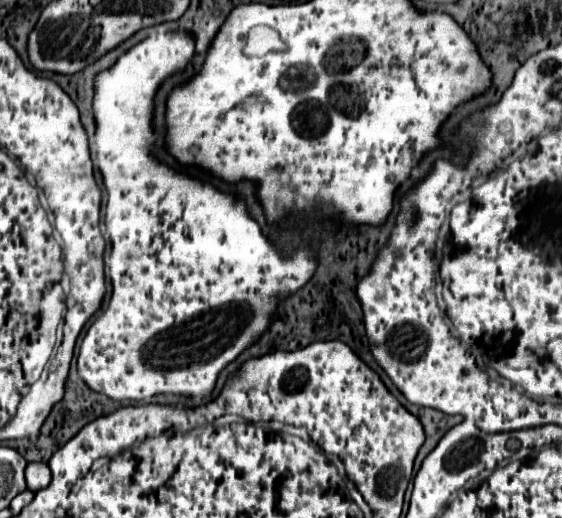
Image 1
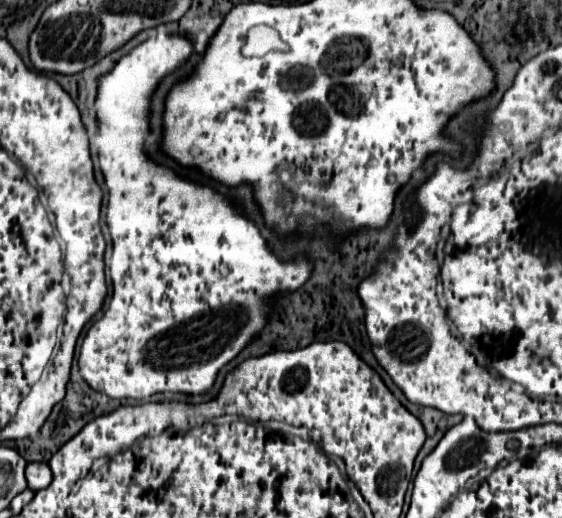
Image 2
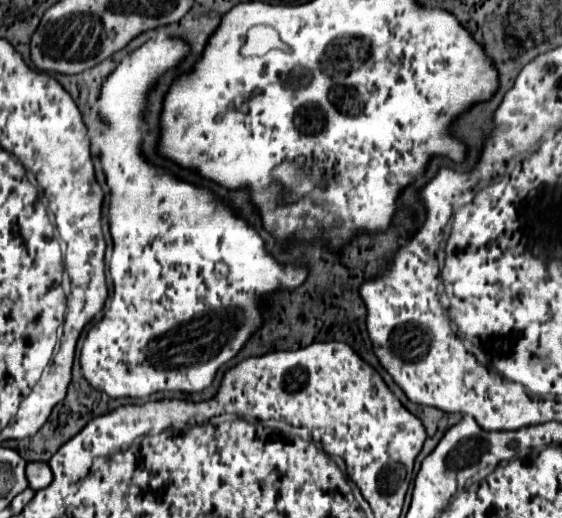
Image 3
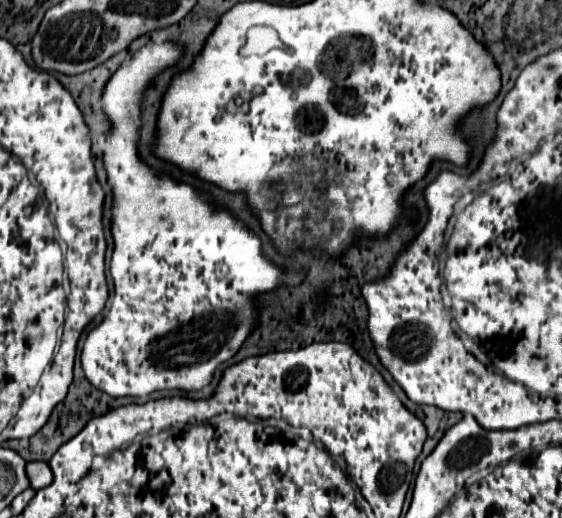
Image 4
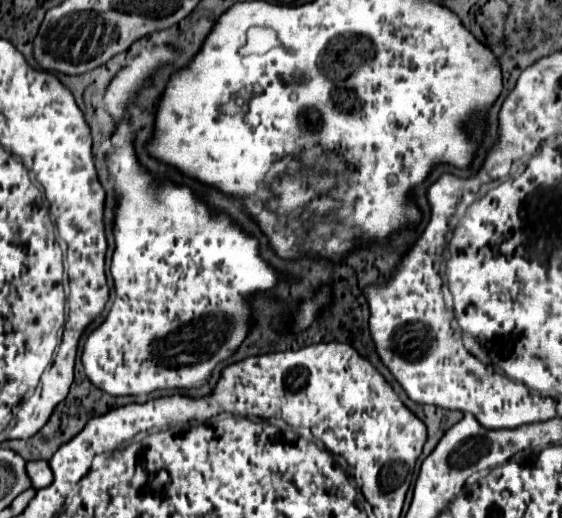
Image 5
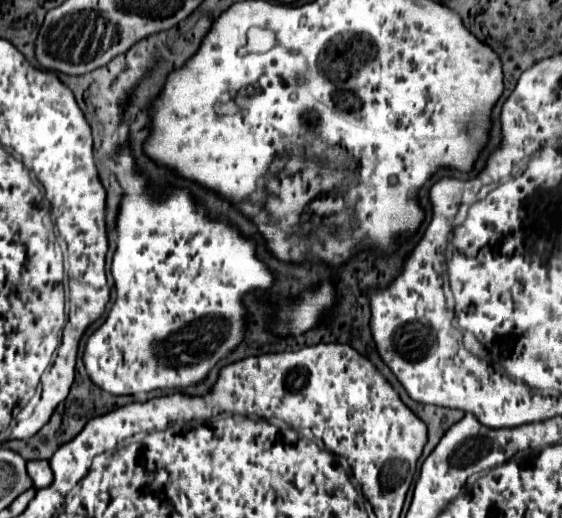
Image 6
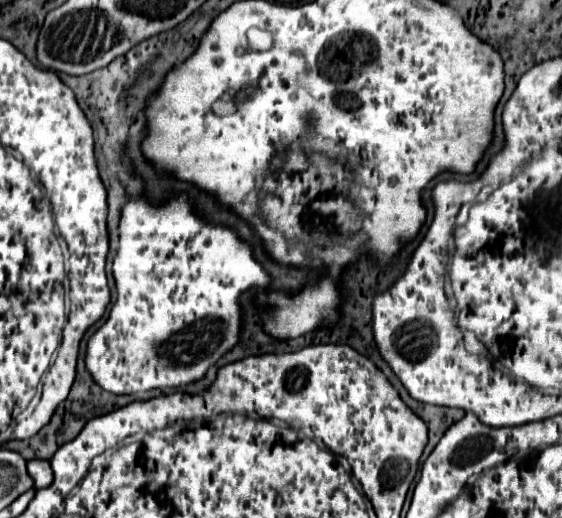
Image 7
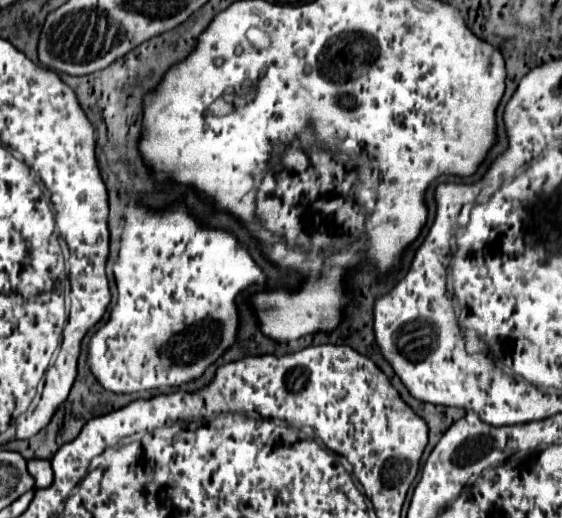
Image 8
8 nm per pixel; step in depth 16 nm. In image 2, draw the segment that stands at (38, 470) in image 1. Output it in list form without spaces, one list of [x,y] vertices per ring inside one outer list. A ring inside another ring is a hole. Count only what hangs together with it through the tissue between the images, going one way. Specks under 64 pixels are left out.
[[[30,462],[26,466],[26,480],[28,480],[28,488],[42,490],[50,484],[52,480],[52,470],[48,464],[40,464],[40,462]]]

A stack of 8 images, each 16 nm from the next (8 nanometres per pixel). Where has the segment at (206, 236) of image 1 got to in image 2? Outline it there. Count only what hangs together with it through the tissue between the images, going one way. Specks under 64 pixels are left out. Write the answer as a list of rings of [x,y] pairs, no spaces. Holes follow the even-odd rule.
[[[154,36],[148,38],[144,44],[140,44],[138,48],[134,48],[128,56],[124,56],[112,72],[104,74],[100,78],[98,84],[98,96],[96,96],[96,114],[98,114],[98,122],[100,122],[100,134],[98,134],[98,162],[100,168],[104,172],[106,178],[106,186],[110,192],[110,202],[108,202],[108,230],[114,242],[114,252],[110,258],[110,272],[112,272],[112,284],[114,284],[114,296],[110,302],[110,308],[102,314],[102,318],[98,322],[92,324],[92,328],[88,330],[82,350],[80,350],[80,374],[84,374],[84,380],[98,392],[108,394],[110,398],[150,398],[156,392],[182,392],[182,394],[202,394],[206,392],[214,380],[218,370],[228,364],[266,324],[266,314],[270,310],[270,296],[276,292],[286,292],[286,290],[296,290],[300,288],[310,272],[312,272],[312,264],[300,256],[294,262],[278,262],[278,258],[274,256],[274,252],[266,246],[266,240],[260,236],[258,228],[254,222],[250,222],[244,214],[242,208],[234,208],[232,202],[220,194],[216,194],[212,188],[208,186],[200,186],[196,182],[184,180],[180,176],[176,176],[172,170],[154,164],[146,152],[144,152],[144,138],[148,134],[148,106],[150,106],[150,94],[156,90],[156,84],[162,80],[162,76],[166,76],[168,72],[176,70],[178,66],[182,66],[188,56],[192,54],[192,44],[188,44],[188,40],[184,40],[184,36]]]

